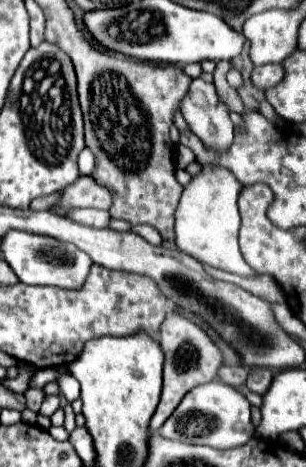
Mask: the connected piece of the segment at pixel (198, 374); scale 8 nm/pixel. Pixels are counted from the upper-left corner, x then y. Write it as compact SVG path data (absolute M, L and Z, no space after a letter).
M176 311L166 313L166 317L160 325L158 343L164 353L164 387L162 387L162 397L156 407L156 413L150 421L152 431L160 429L160 425L172 415L172 411L178 407L178 403L190 389L216 379L216 371L222 365L222 353L220 353L218 345L194 321L182 317Z

